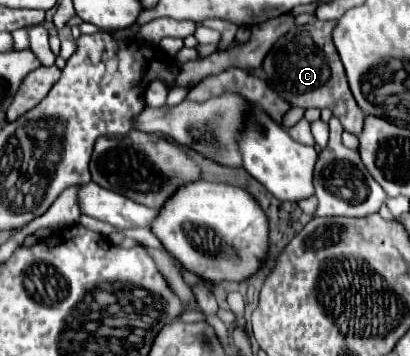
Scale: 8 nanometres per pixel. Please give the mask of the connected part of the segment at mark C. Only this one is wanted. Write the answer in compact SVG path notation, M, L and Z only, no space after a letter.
M316 20L312 24L296 26L284 34L262 62L262 70L272 90L292 108L330 108L342 122L344 130L360 134L364 126L364 112L356 104L344 74L344 66L332 46L332 26L336 22Z

